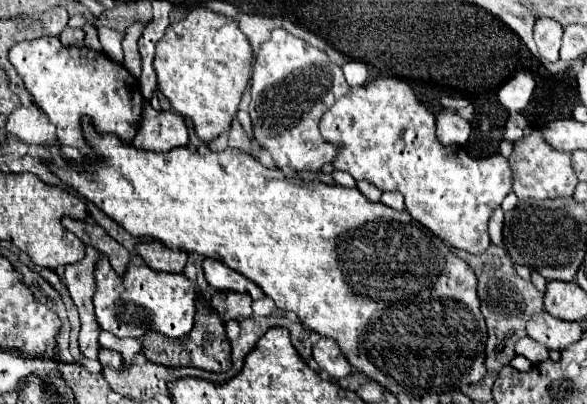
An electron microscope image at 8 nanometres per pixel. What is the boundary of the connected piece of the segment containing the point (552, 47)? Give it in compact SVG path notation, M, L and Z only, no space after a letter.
M537 19L533 33L535 33L535 43L539 47L539 53L549 61L557 61L563 27L555 19Z

